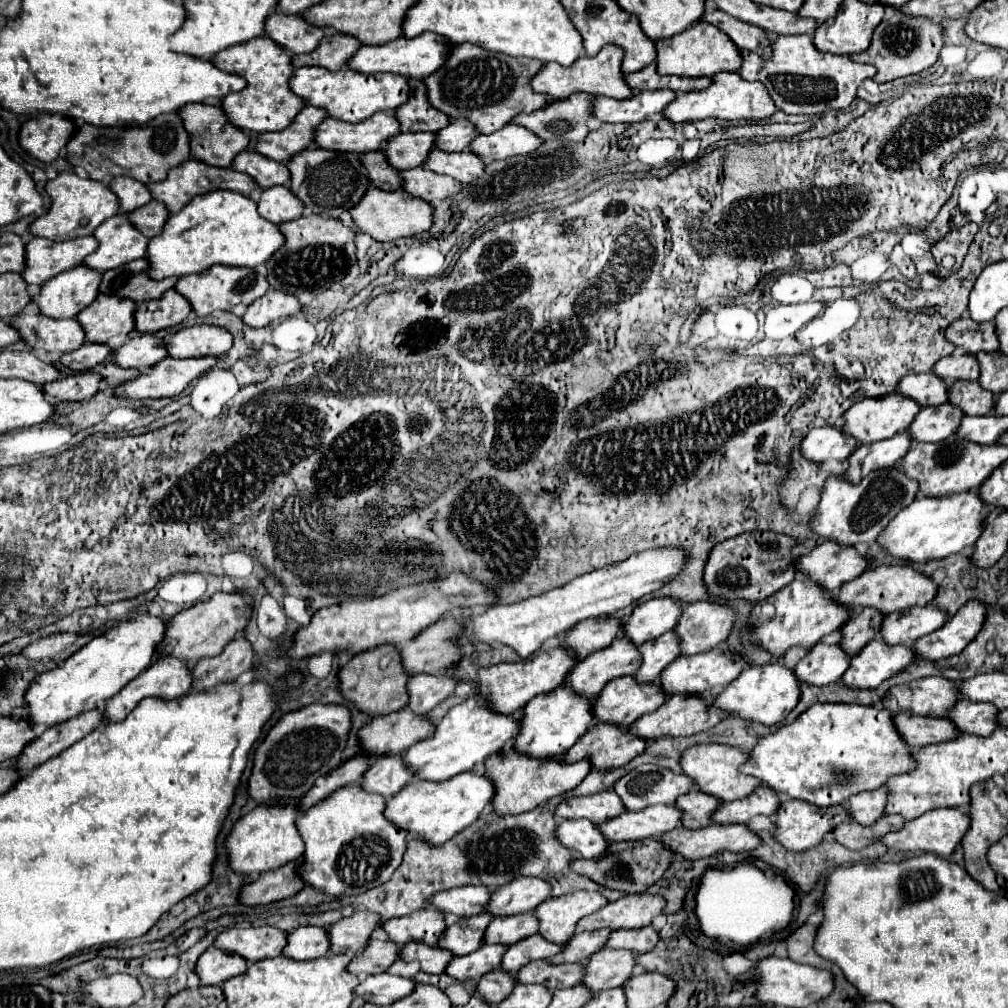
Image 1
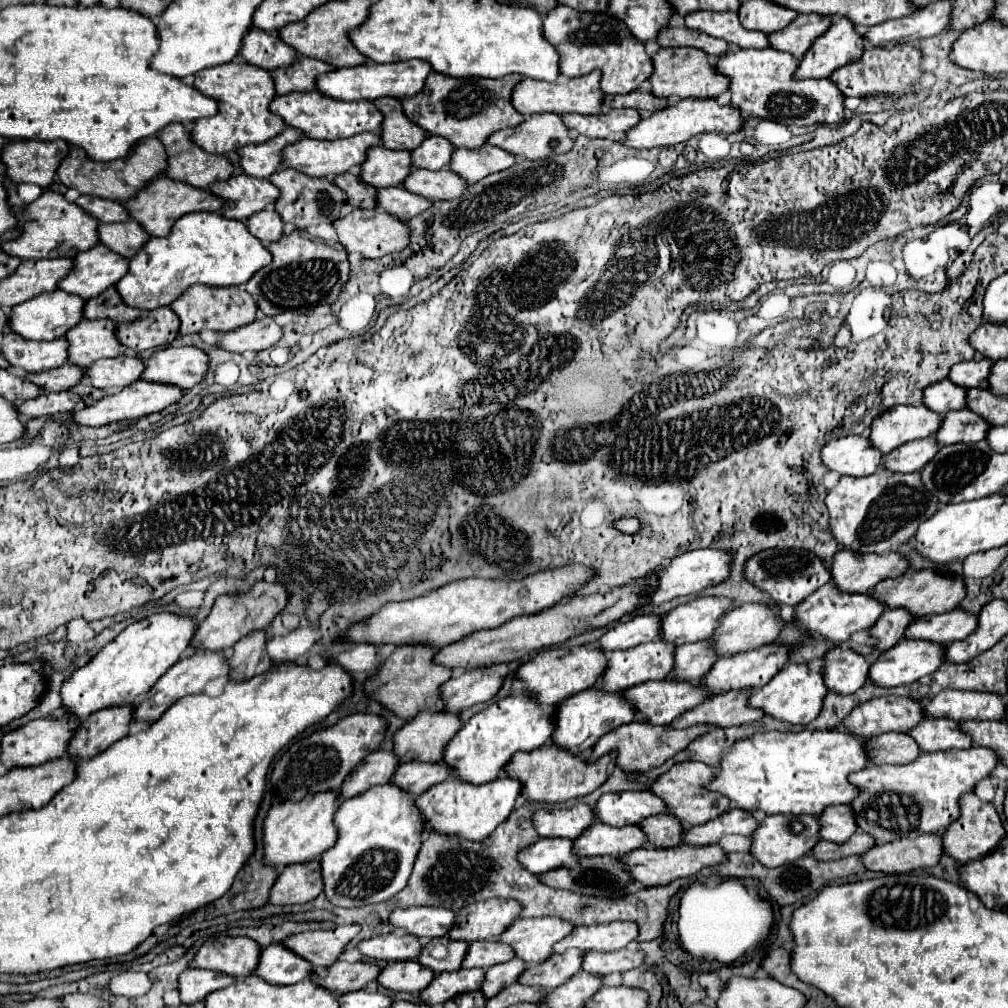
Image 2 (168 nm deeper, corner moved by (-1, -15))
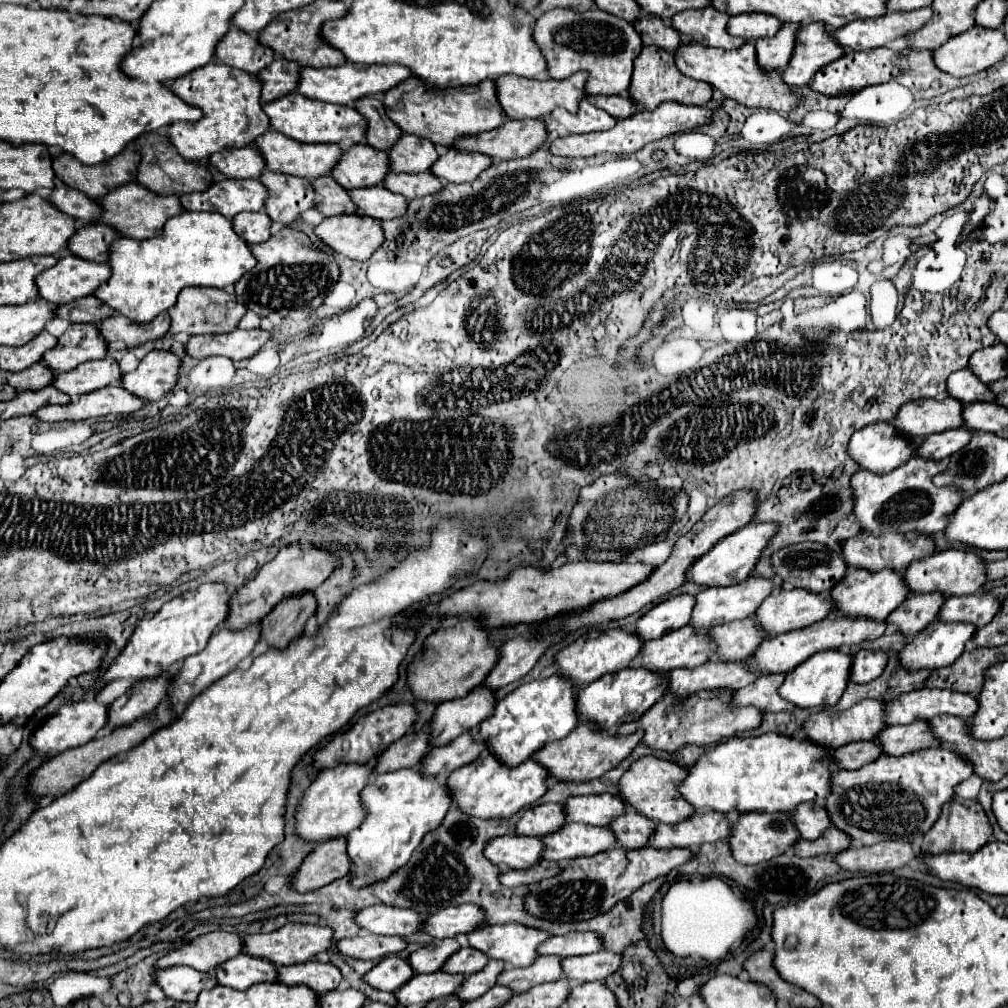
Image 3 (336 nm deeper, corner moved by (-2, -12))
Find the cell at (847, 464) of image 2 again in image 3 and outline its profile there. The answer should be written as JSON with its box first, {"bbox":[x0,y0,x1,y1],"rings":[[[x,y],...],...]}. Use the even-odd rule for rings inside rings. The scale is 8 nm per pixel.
{"bbox":[849,423,917,473],"rings":[[[871,423],[853,433],[849,441],[851,457],[867,471],[887,473],[903,465],[917,453],[917,443],[895,429],[893,423]]]}

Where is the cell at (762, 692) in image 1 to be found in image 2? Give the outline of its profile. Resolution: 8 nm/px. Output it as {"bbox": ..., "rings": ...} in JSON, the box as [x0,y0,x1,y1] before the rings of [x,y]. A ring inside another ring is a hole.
{"bbox":[748,664,828,726],"rings":[[[788,664],[766,686],[756,690],[748,698],[748,706],[764,710],[766,716],[772,716],[776,720],[806,726],[820,714],[822,698],[826,696],[826,692],[828,690],[822,682],[822,672],[808,672],[808,668],[804,664]]]}

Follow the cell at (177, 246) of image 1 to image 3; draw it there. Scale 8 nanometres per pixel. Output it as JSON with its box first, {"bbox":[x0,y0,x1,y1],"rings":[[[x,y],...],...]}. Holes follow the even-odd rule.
{"bbox":[93,211,255,323],"rings":[[[183,211],[165,223],[163,233],[159,237],[143,239],[143,241],[127,239],[127,237],[115,239],[111,243],[107,263],[111,265],[111,277],[103,285],[99,285],[93,291],[93,295],[99,297],[99,301],[103,301],[105,305],[109,305],[115,313],[135,323],[147,323],[147,321],[153,321],[159,313],[165,313],[167,309],[171,309],[183,287],[201,285],[201,287],[223,289],[223,287],[235,285],[243,273],[255,267],[255,257],[251,257],[249,245],[237,233],[233,233],[233,225],[227,217],[219,213],[207,213],[207,211],[201,211],[201,213]]]}

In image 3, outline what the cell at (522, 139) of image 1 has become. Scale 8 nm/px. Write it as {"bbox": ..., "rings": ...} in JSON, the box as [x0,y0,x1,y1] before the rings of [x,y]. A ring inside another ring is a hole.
{"bbox":[429,149,491,183],"rings":[[[449,149],[431,165],[429,171],[441,181],[467,183],[479,177],[479,173],[487,165],[491,165],[491,159],[483,157],[481,153],[465,153],[465,151]]]}

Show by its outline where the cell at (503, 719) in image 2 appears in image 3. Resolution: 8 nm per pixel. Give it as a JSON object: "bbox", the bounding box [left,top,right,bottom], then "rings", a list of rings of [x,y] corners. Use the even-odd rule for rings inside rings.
{"bbox":[475,675,579,767],"rings":[[[551,675],[547,679],[537,679],[517,687],[495,707],[495,713],[481,723],[475,739],[487,739],[493,747],[493,753],[503,765],[515,767],[529,759],[533,753],[543,749],[551,741],[567,737],[579,723],[577,711],[577,689],[573,681],[565,675]]]}

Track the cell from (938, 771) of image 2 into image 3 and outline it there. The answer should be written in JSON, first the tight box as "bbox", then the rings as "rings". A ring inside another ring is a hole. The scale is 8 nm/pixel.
{"bbox":[825,747,971,849],"rings":[[[929,747],[903,757],[881,755],[861,769],[831,773],[831,793],[825,797],[825,811],[831,823],[847,833],[853,843],[905,841],[919,849],[923,835],[939,817],[939,807],[969,777],[971,767],[957,753],[943,747]]]}

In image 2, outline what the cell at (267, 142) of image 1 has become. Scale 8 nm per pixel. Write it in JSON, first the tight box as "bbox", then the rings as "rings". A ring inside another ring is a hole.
{"bbox":[240,128,304,178],"rings":[[[286,128],[282,134],[276,138],[264,142],[264,144],[250,144],[240,150],[242,156],[242,168],[248,176],[254,178],[268,178],[284,162],[284,148],[288,144],[294,144],[302,138],[304,134],[298,128]]]}

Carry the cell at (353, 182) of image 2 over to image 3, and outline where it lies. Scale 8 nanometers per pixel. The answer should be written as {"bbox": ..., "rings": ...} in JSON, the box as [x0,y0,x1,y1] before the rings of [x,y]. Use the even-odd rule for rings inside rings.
{"bbox":[313,175,357,217],"rings":[[[329,175],[315,179],[313,189],[317,193],[315,209],[325,217],[357,211],[355,205],[351,205],[351,197],[347,197],[347,191],[341,185],[335,185],[335,181],[331,181]]]}

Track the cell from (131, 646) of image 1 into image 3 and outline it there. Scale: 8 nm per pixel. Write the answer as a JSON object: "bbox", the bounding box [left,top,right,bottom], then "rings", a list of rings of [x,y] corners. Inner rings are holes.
{"bbox":[99,581,233,683],"rings":[[[215,581],[215,583],[203,583],[195,589],[189,589],[179,597],[171,599],[169,603],[165,603],[159,609],[159,613],[155,613],[149,619],[143,619],[137,625],[135,633],[131,635],[131,641],[121,651],[121,655],[111,663],[109,671],[101,677],[99,683],[109,683],[113,679],[139,681],[139,679],[159,677],[161,673],[167,673],[173,663],[203,651],[215,627],[227,619],[231,593],[233,589],[229,591],[225,583]]]}

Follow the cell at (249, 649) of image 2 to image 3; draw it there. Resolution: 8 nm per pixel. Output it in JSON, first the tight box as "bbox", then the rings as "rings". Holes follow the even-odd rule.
{"bbox":[261,591,317,647],"rings":[[[311,591],[285,597],[261,623],[261,637],[267,637],[267,643],[271,647],[287,647],[289,641],[299,637],[303,633],[303,625],[315,615],[317,611],[317,599]]]}

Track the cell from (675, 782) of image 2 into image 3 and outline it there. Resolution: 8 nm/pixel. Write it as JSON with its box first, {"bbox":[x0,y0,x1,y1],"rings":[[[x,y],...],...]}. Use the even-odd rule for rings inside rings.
{"bbox":[619,755,693,825],"rings":[[[651,755],[641,757],[619,779],[619,797],[623,799],[625,805],[633,807],[637,813],[645,815],[647,819],[655,823],[673,825],[675,821],[683,821],[683,817],[689,817],[689,813],[693,813],[693,809],[677,793],[677,785],[685,773],[687,769],[675,765],[673,761],[663,761]]]}

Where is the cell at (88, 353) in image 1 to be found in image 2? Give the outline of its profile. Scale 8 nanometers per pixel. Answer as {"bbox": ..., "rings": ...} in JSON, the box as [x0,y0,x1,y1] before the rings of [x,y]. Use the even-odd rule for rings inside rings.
{"bbox":[28,362,84,392],"rings":[[[66,362],[54,370],[28,374],[28,378],[34,384],[38,384],[44,392],[62,392],[62,390],[70,390],[72,386],[76,386],[84,378],[84,370],[80,366]]]}

